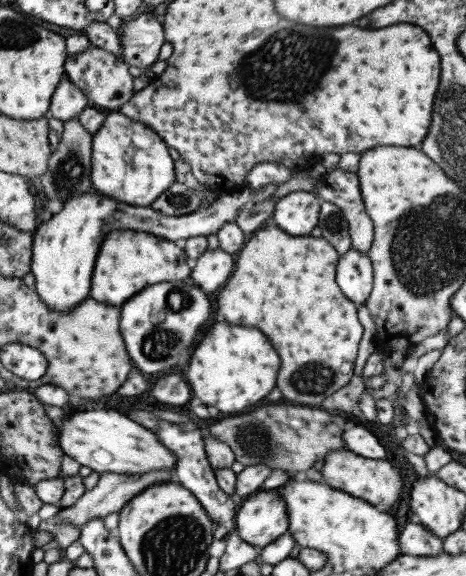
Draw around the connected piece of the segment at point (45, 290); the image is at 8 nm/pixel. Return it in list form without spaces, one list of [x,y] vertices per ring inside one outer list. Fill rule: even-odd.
[[[243,188],[236,193],[217,196],[205,208],[175,217],[154,212],[150,206],[128,206],[96,192],[67,198],[59,212],[51,214],[46,222],[40,223],[33,231],[29,272],[35,280],[36,294],[50,310],[60,314],[64,314],[64,311],[70,312],[72,307],[89,296],[94,258],[102,238],[110,230],[141,230],[172,242],[180,238],[206,236],[214,234],[224,223],[234,221],[238,208],[251,200],[251,196],[250,189]]]

